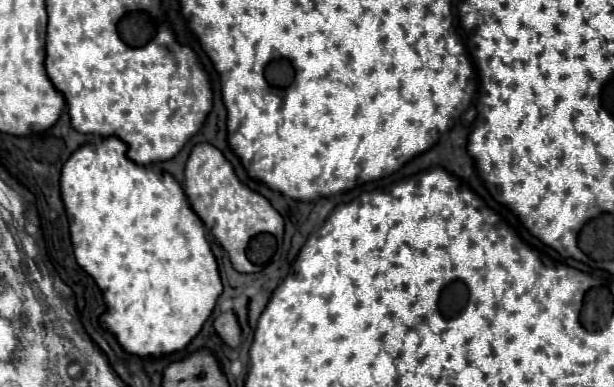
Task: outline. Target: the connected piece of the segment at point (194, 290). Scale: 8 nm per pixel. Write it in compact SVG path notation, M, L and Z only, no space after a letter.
M108 136L108 138L102 138L100 142L92 142L92 144L80 146L68 158L68 162L62 166L60 192L62 192L62 200L64 200L64 206L66 206L68 220L70 220L70 236L72 236L72 244L74 244L76 262L96 280L96 284L104 292L104 300L108 304L108 310L102 316L102 326L106 326L110 332L114 332L118 342L122 344L122 348L126 352L130 352L130 354L162 356L162 354L172 354L172 352L178 352L178 350L186 348L190 344L190 340L202 330L202 326L208 320L208 316L212 314L214 304L216 304L218 296L222 294L222 282L220 282L216 258L214 258L214 254L210 250L210 244L206 240L204 224L198 218L198 214L192 210L182 186L174 180L174 176L168 174L168 172L156 172L152 168L146 168L146 166L140 166L140 164L132 162L126 156L126 144L120 138L116 138L116 136Z

